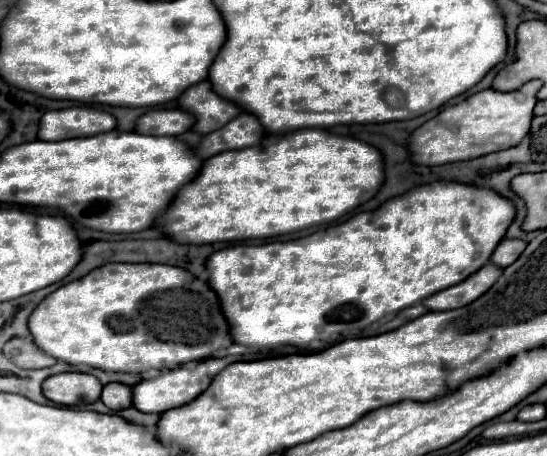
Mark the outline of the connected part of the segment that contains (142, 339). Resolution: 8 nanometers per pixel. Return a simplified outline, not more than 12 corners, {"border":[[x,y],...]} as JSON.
{"border":[[105,264],[29,316],[55,360],[145,372],[231,346],[183,268]]}

